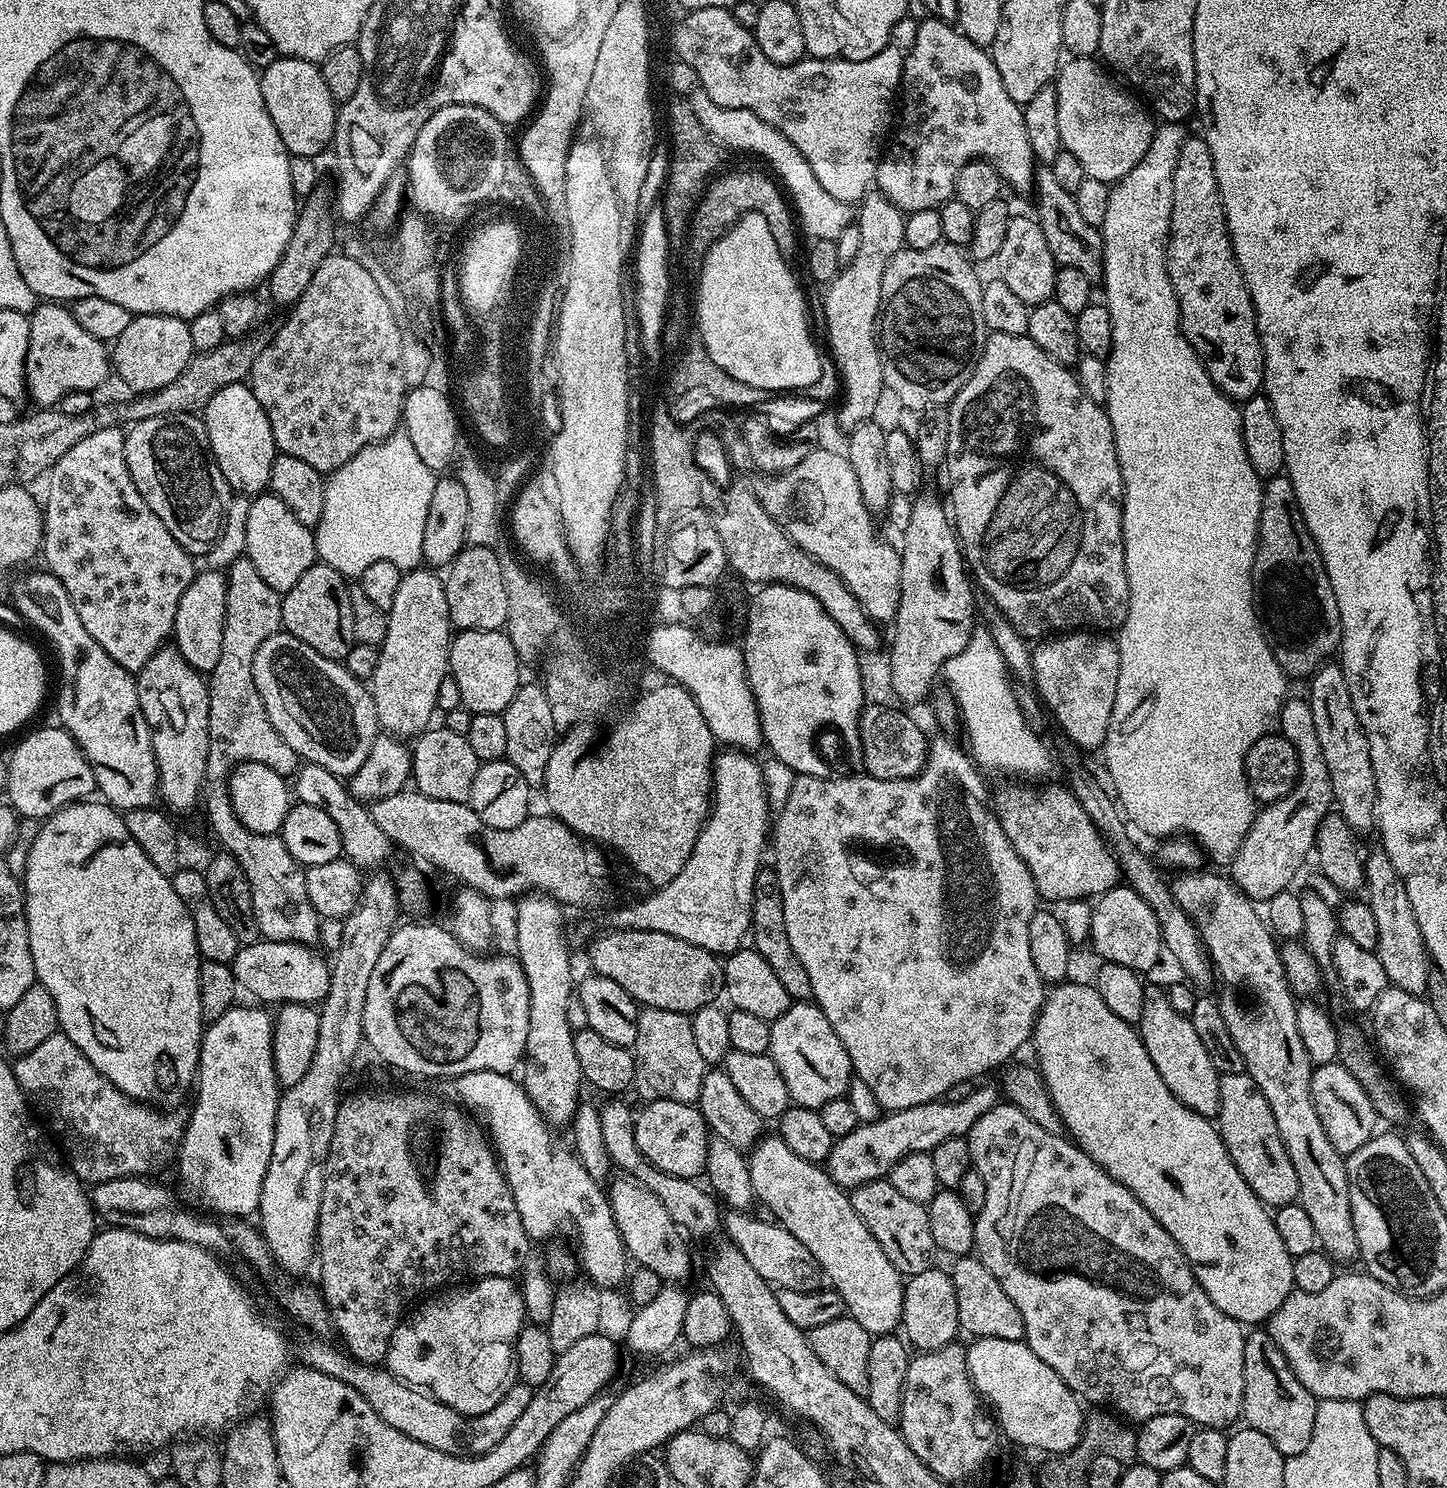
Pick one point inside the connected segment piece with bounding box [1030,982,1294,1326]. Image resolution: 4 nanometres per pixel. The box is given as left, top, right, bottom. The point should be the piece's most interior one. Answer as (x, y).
(1108, 1094)

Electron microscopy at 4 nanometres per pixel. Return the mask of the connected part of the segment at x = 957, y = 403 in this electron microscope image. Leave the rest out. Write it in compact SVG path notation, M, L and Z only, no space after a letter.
M989 332L988 337L984 339L984 348L980 351L980 361L976 364L976 369L972 372L971 378L958 390L958 394L947 405L948 417L950 418L950 442L948 443L948 459L946 469L948 468L948 496L952 499L952 508L950 504L950 516L954 521L956 534L964 553L964 559L975 583L989 596L988 600L1012 623L1016 629L1023 634L1025 638L1040 638L1045 635L1047 628L1056 628L1052 630L1118 630L1126 622L1128 617L1128 579L1126 578L1126 558L1124 557L1124 535L1122 534L1122 518L1124 517L1124 483L1122 482L1122 470L1118 466L1118 454L1116 453L1116 443L1114 442L1114 430L1110 426L1104 404L1096 404L1082 390L1080 383L1076 381L1075 371L1069 365L1059 364L1042 346L1038 346L1026 336L1018 334L998 334Z

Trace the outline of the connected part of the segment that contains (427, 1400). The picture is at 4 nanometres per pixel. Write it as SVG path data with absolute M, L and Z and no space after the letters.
M304 1334L300 1344L304 1347L300 1352L299 1360L303 1367L318 1370L330 1378L338 1378L342 1382L346 1382L346 1386L354 1386L354 1390L358 1390L358 1394L362 1394L362 1398L366 1398L366 1402L370 1402L374 1414L378 1414L382 1418L382 1422L394 1426L394 1430L398 1430L410 1438L420 1440L443 1452L457 1454L489 1452L495 1444L502 1442L502 1438L506 1438L506 1430L510 1430L510 1426L514 1426L514 1422L518 1422L518 1418L522 1418L526 1406L530 1406L530 1398L534 1391L529 1384L513 1382L506 1390L502 1402L498 1402L498 1406L494 1406L494 1410L486 1410L486 1414L481 1416L463 1416L461 1412L447 1408L433 1396L429 1396L427 1392L405 1384L403 1380L399 1380L383 1367L374 1364L353 1363L331 1339L321 1339L318 1336Z

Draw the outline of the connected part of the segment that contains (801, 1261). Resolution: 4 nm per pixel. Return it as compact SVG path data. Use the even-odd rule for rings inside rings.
M728 1210L722 1216L723 1231L728 1231L727 1239L736 1245L738 1250L742 1250L742 1258L762 1274L762 1278L777 1289L789 1288L790 1290L802 1290L811 1292L817 1287L818 1269L816 1259L790 1234L790 1230L783 1228L781 1224L768 1220L755 1220L748 1216L744 1210Z

